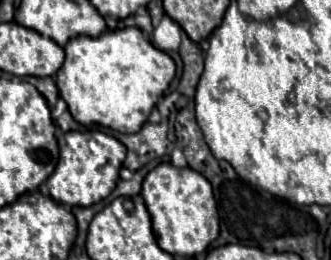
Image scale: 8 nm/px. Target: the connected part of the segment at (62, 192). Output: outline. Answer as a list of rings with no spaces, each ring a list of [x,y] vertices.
[[[88,130],[88,132],[66,132],[58,138],[60,146],[60,160],[52,176],[46,180],[50,196],[68,206],[92,206],[104,200],[118,182],[118,172],[126,158],[126,148],[110,134],[102,130]]]

